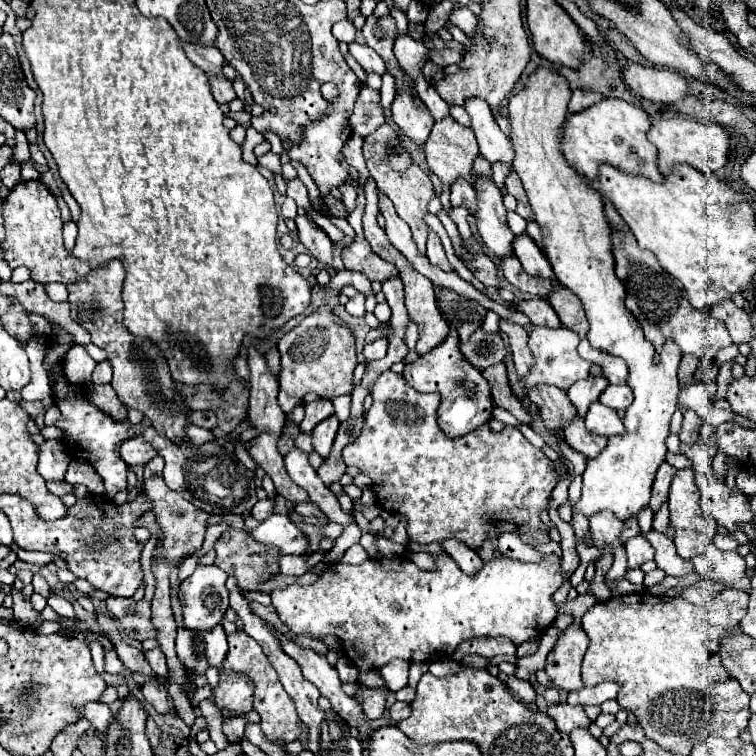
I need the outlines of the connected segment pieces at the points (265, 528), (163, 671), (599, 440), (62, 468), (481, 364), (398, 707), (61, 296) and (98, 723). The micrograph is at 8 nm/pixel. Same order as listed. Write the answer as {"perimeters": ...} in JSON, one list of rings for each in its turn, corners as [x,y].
{"perimeters":[[[[270,515],[254,531],[252,537],[264,547],[276,547],[284,555],[302,555],[308,549],[308,541],[300,535],[300,529],[288,519],[288,515]]],[[[158,647],[152,649],[152,651],[144,651],[144,653],[146,653],[146,659],[148,659],[154,675],[158,675],[158,677],[168,677],[168,667],[166,667],[166,657],[164,657],[164,653],[162,653]]],[[[576,417],[564,431],[564,441],[578,453],[582,453],[586,459],[596,459],[600,451],[606,447],[606,437],[592,435],[584,427],[584,419]]],[[[46,441],[40,445],[40,461],[38,461],[38,473],[46,481],[64,481],[66,469],[70,463],[70,455],[60,441]]],[[[476,331],[466,343],[460,345],[460,349],[464,351],[464,357],[480,371],[502,361],[506,355],[506,345],[502,337],[498,333],[486,335],[484,331]]],[[[396,701],[392,707],[390,707],[390,717],[394,723],[402,721],[404,717],[410,715],[410,703],[402,703],[402,701]]],[[[48,283],[46,293],[52,301],[66,301],[66,297],[68,297],[68,291],[66,291],[64,283]]],[[[88,703],[84,707],[84,717],[96,727],[96,731],[100,735],[106,735],[108,727],[114,721],[114,713],[110,711],[110,707],[106,703]]]]}

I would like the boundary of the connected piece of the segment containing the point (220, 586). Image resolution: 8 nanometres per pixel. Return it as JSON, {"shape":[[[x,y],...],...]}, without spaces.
{"shape":[[[198,563],[194,573],[182,581],[180,585],[180,601],[182,601],[182,611],[184,611],[184,625],[188,629],[196,629],[196,631],[210,631],[214,629],[222,617],[224,611],[228,609],[228,591],[226,591],[226,579],[228,575],[216,567],[216,565],[202,565]]]}

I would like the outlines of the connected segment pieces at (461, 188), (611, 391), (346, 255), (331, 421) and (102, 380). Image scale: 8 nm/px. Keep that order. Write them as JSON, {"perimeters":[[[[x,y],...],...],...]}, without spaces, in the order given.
{"perimeters":[[[[454,183],[452,193],[450,193],[450,203],[452,203],[452,207],[466,207],[472,215],[478,213],[476,191],[470,183]]],[[[608,385],[600,395],[600,403],[616,411],[628,409],[632,403],[632,391],[628,389],[628,385]]],[[[358,207],[348,215],[348,223],[354,227],[356,237],[354,237],[352,245],[344,247],[344,251],[342,251],[342,259],[344,259],[346,269],[358,271],[358,273],[366,275],[370,281],[380,281],[380,283],[386,279],[398,277],[398,269],[394,267],[394,263],[388,263],[382,257],[378,257],[372,251],[372,247],[368,245],[364,233],[362,233]]],[[[332,415],[328,419],[324,419],[324,423],[320,423],[320,427],[316,427],[316,431],[312,431],[312,443],[314,449],[320,453],[322,459],[326,459],[330,455],[332,443],[336,439],[336,431],[338,431],[340,421]]],[[[102,361],[96,365],[94,373],[92,373],[92,383],[94,385],[106,385],[112,381],[112,367],[108,361]]]]}

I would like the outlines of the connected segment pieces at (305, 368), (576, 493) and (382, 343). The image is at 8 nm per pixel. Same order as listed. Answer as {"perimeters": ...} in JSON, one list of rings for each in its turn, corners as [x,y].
{"perimeters":[[[[320,307],[278,339],[280,351],[280,409],[288,415],[302,403],[306,393],[316,393],[324,399],[336,399],[352,391],[352,373],[358,365],[354,335],[328,307]]],[[[576,475],[576,478],[572,479],[571,485],[569,486],[568,489],[568,500],[572,508],[578,502],[578,499],[580,499],[581,488],[582,488],[582,475]]],[[[382,337],[382,339],[376,339],[374,343],[368,343],[364,347],[364,357],[366,361],[374,361],[374,359],[382,359],[386,355],[386,349],[388,349],[388,341]]]]}

